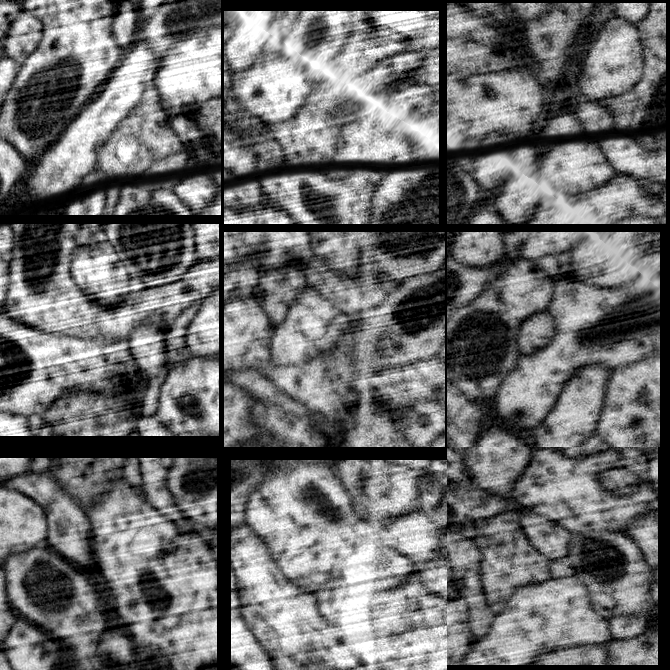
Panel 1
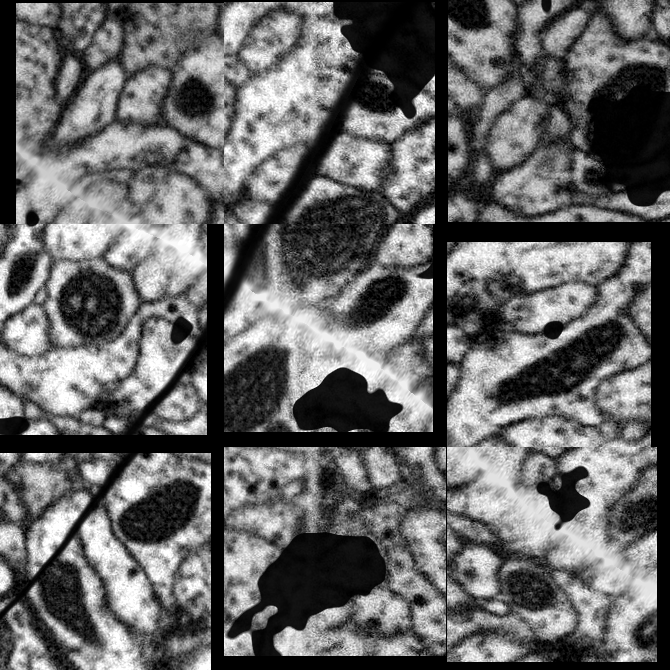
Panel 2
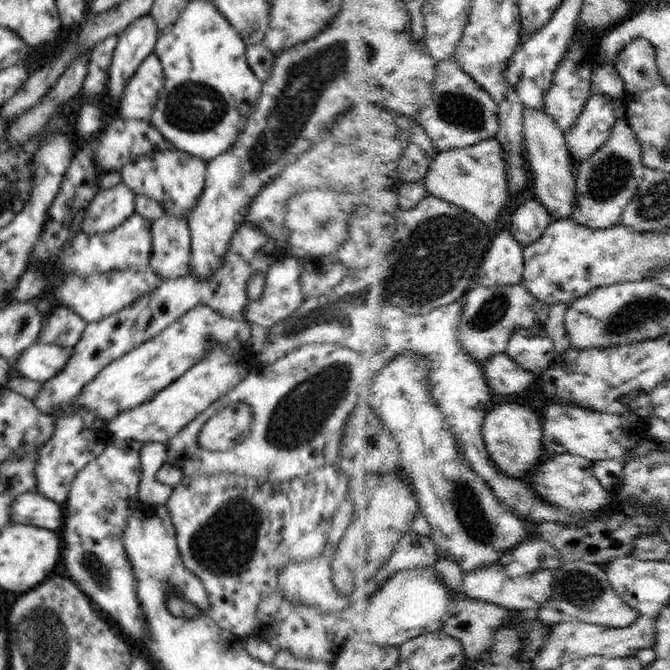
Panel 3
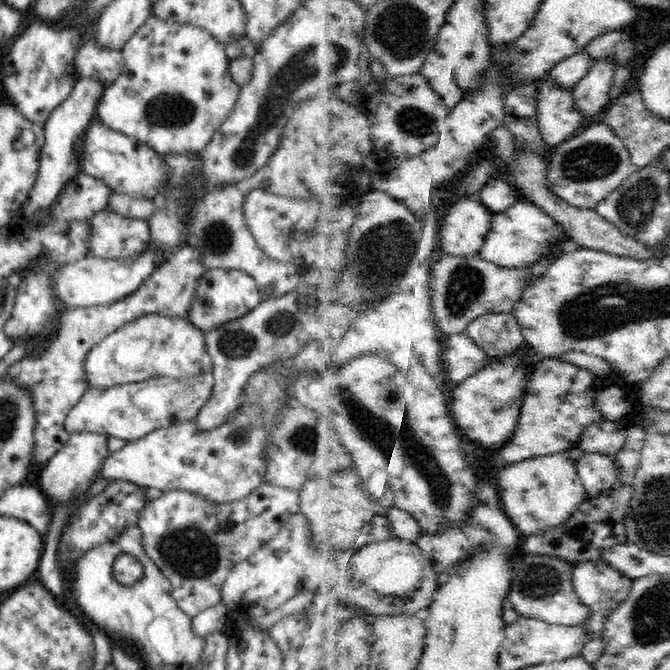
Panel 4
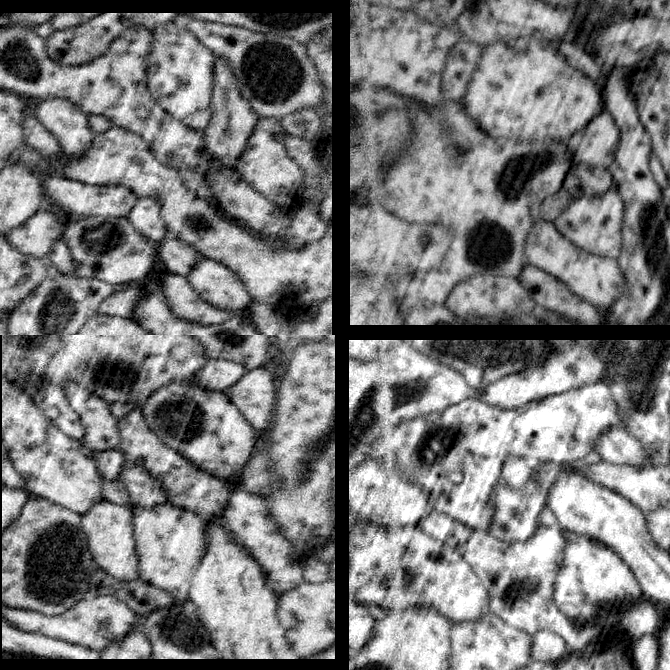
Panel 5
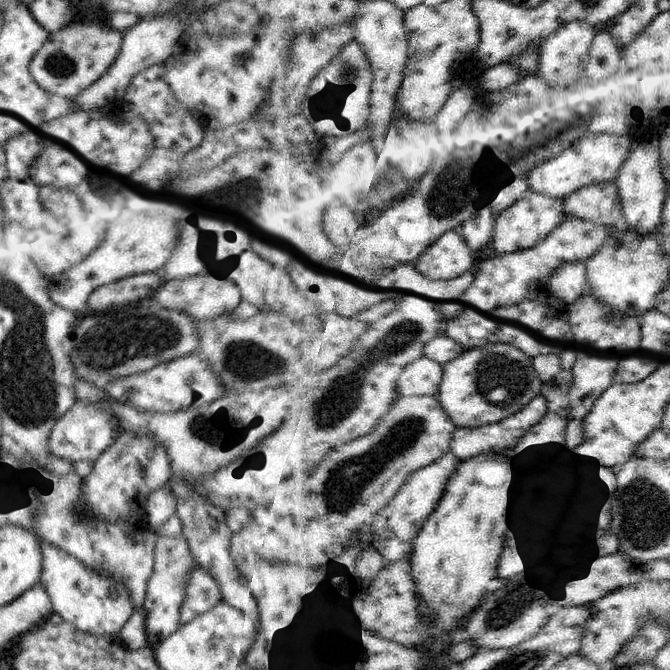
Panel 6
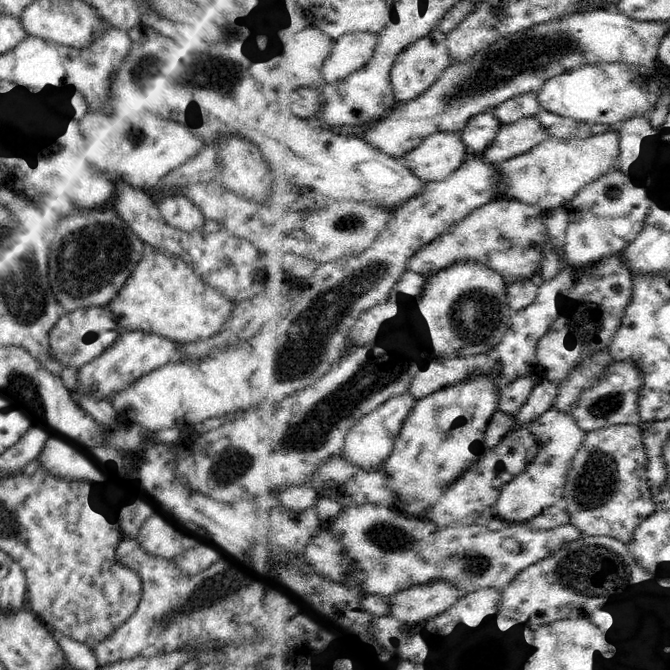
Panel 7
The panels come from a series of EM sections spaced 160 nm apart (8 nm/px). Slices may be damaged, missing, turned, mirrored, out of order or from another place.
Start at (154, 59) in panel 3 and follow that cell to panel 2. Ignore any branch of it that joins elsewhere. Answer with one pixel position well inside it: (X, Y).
(139, 105)

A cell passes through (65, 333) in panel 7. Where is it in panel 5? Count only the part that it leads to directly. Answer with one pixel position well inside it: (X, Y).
(620, 448)

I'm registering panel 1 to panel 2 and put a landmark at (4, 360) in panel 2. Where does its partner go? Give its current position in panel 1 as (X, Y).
(57, 290)

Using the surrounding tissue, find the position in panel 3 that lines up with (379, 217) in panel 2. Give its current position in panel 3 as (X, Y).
(476, 240)

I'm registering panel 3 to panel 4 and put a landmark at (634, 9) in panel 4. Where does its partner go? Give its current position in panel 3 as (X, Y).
(650, 15)

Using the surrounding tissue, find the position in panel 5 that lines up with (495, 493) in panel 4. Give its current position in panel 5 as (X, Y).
(218, 541)

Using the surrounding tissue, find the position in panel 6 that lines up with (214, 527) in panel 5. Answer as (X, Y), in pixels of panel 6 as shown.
(477, 496)

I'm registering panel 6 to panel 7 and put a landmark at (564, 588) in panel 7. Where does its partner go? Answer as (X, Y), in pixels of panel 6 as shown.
(625, 621)

